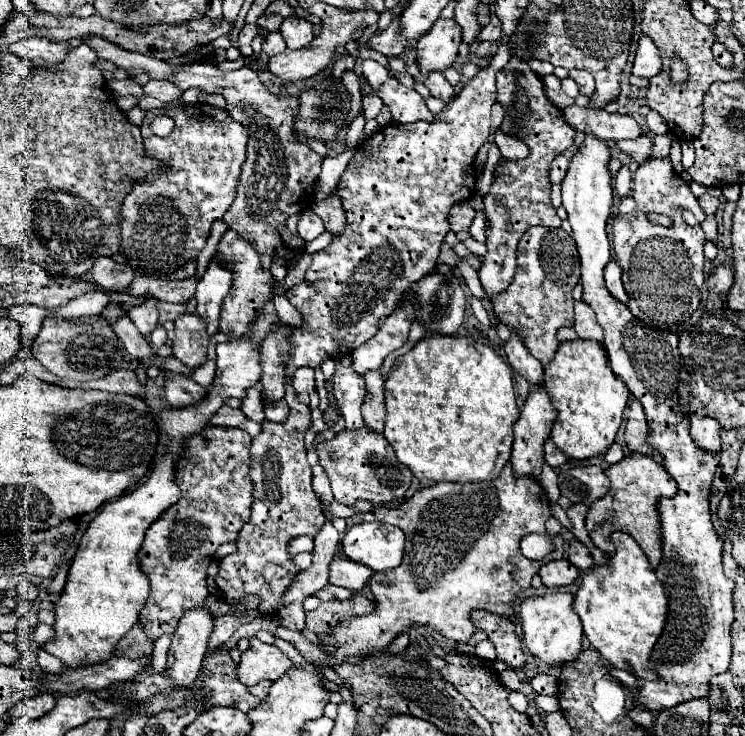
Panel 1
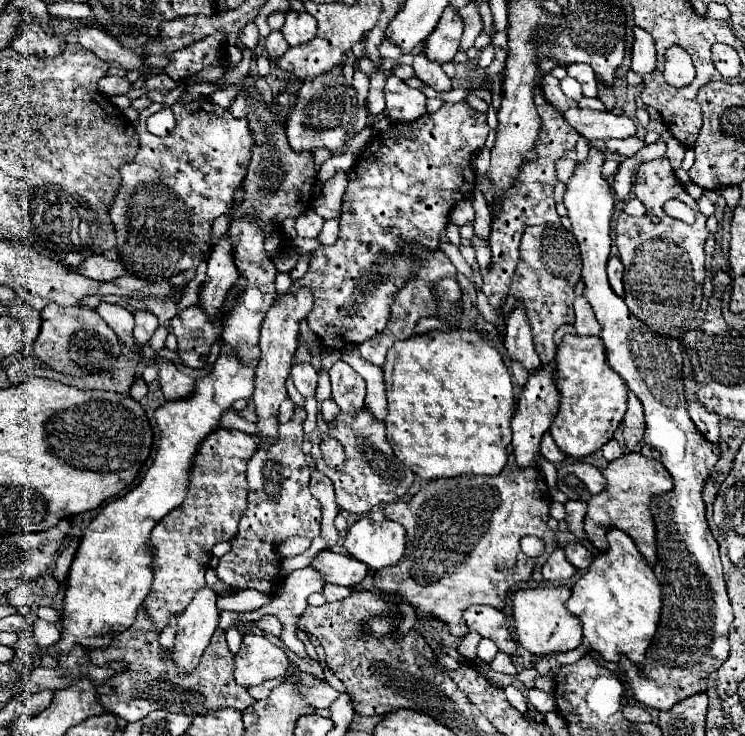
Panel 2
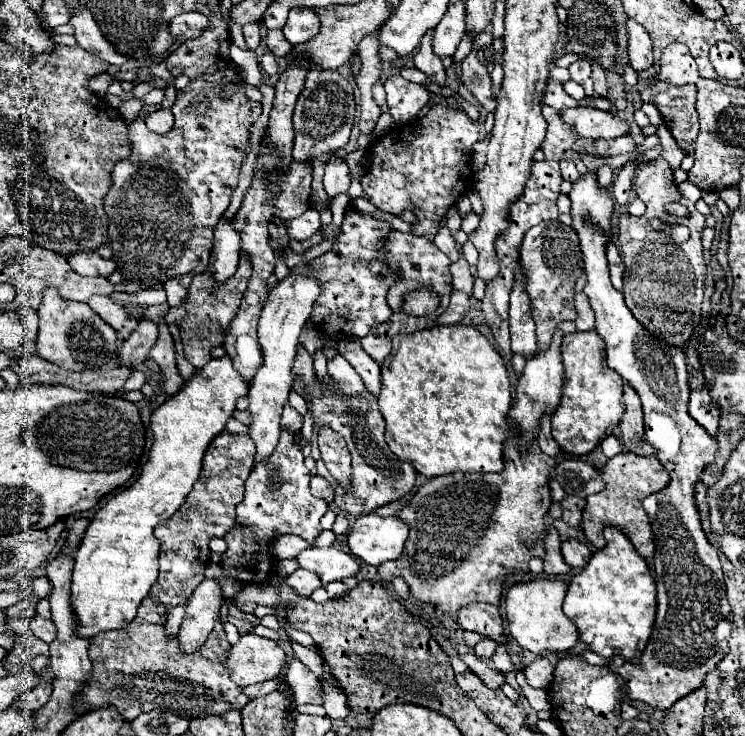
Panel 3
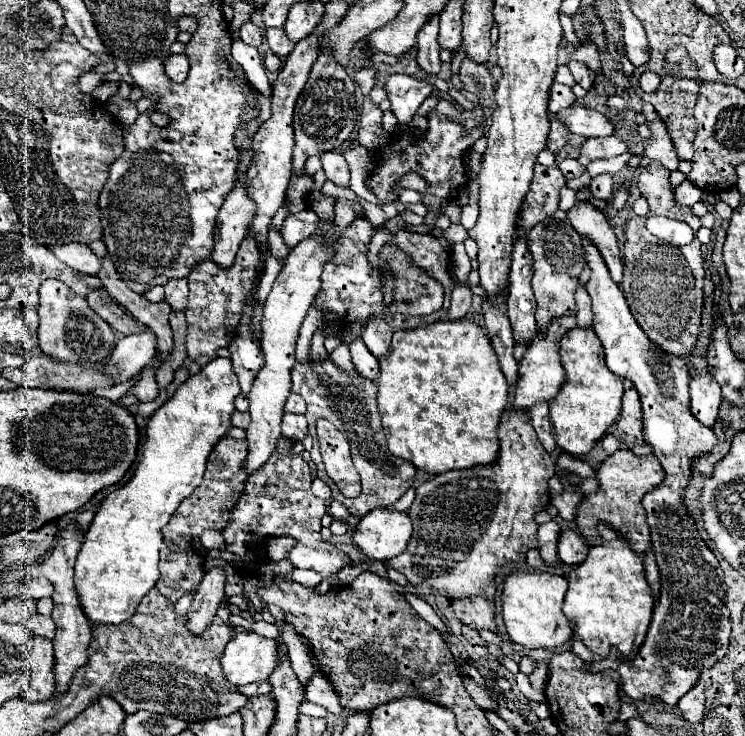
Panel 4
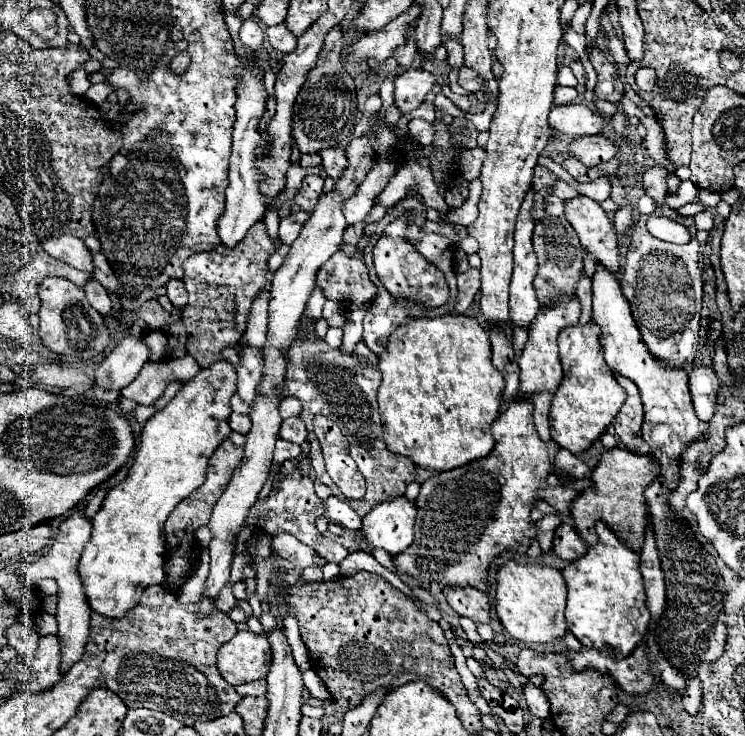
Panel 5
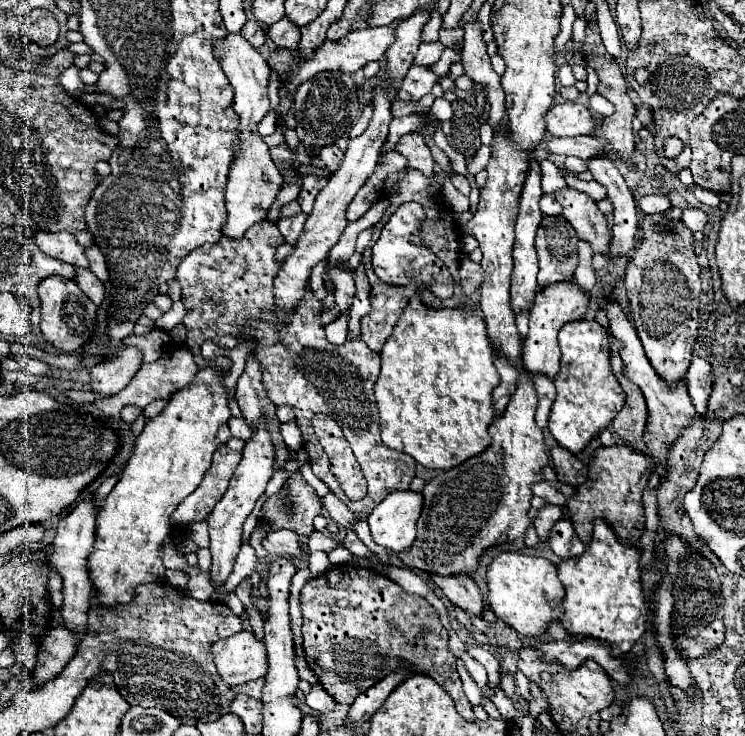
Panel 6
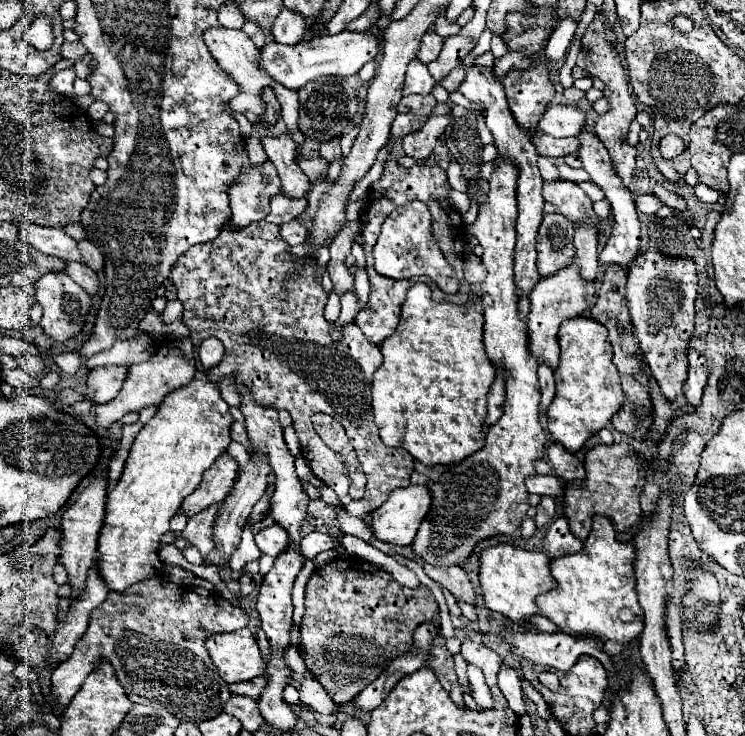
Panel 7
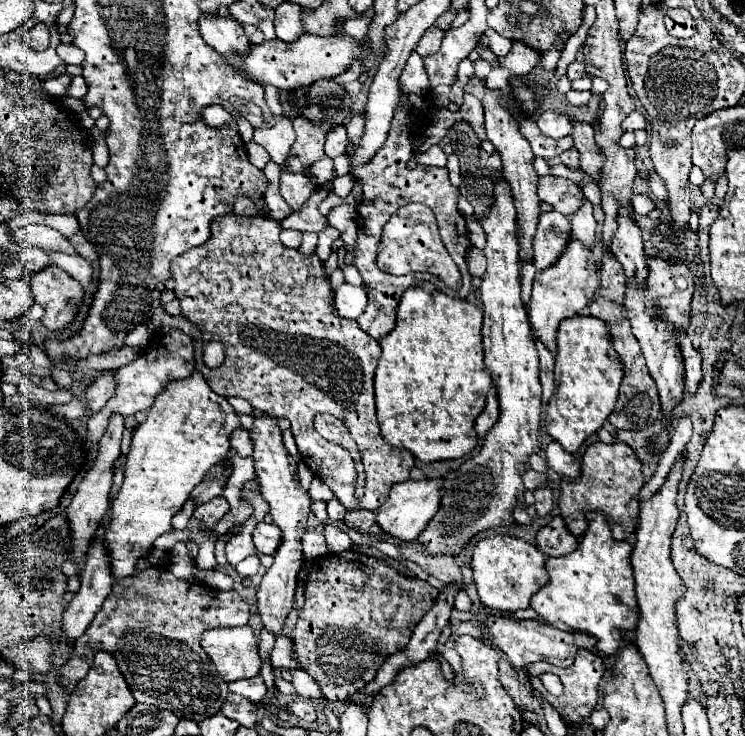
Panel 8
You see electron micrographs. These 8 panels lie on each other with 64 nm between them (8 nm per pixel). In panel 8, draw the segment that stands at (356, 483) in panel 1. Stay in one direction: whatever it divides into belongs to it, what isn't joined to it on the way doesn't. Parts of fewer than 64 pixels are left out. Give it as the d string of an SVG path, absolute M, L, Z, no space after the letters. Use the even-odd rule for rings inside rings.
M226 214L218 216L212 222L212 236L206 244L190 248L188 252L172 260L172 278L176 282L174 292L182 306L182 316L188 318L198 330L200 336L194 338L196 348L196 370L204 374L210 388L220 396L240 396L266 412L268 416L288 418L292 432L304 458L306 466L316 478L320 478L344 504L346 510L376 510L388 498L388 492L394 484L406 482L414 466L414 456L402 448L386 444L380 436L376 422L376 404L374 404L374 370L380 360L380 344L370 338L356 320L344 320L332 310L332 288L324 278L324 266L316 254L300 254L298 250L286 248L280 238L278 224L270 218L248 218ZM210 340L220 340L226 348L226 358L220 368L208 368L202 362L202 346ZM328 412L340 418L348 432L354 436L360 458L366 470L366 494L362 500L354 498L356 470L354 460L344 448L336 448L332 442L326 442L314 430L314 416Z

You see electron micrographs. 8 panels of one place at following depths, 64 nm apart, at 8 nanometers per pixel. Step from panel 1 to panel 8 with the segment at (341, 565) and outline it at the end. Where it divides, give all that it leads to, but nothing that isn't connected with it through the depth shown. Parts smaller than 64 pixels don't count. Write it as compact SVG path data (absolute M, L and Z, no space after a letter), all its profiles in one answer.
M260 522L254 530L254 544L256 544L256 550L262 552L262 554L274 554L278 550L278 544L282 542L282 532L278 532L278 526L276 524L264 524Z

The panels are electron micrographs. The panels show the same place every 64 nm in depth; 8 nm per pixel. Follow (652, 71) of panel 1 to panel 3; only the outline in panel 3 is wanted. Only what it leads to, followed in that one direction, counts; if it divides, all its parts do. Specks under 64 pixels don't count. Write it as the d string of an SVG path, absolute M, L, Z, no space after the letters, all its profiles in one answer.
M628 18L628 36L630 36L630 46L628 46L628 54L630 54L630 66L636 72L642 72L646 68L650 68L654 64L654 54L652 54L652 40L650 34L634 20Z

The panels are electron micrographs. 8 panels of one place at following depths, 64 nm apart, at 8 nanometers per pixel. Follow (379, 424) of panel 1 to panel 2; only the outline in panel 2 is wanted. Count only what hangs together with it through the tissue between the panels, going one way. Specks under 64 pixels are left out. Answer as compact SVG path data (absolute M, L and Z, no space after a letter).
M346 346L342 350L342 360L348 362L364 380L366 380L366 400L364 408L378 420L386 420L386 394L384 394L384 376L382 368L368 364L360 358L358 346Z

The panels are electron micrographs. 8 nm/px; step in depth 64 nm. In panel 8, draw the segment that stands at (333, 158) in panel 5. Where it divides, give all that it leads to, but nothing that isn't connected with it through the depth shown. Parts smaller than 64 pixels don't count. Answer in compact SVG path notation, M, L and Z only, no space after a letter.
M344 126L334 128L334 130L328 134L326 144L324 144L326 156L328 156L328 158L336 158L336 156L344 154L344 152L346 152L346 138L348 138L348 134L346 134L346 128L344 128Z

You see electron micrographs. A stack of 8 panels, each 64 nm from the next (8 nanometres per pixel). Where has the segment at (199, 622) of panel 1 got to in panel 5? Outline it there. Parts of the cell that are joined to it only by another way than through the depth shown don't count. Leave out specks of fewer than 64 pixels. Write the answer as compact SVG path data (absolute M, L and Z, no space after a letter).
M354 138L346 146L348 168L344 170L342 178L336 180L336 190L328 192L326 196L320 196L316 210L312 212L310 220L304 224L296 242L290 246L290 252L286 254L284 264L274 274L272 292L270 292L270 300L268 300L268 334L266 334L266 344L262 348L266 364L264 364L264 370L262 370L262 380L260 380L260 386L258 386L256 402L252 404L252 410L250 410L252 428L246 434L248 440L244 444L244 450L246 450L244 458L242 458L240 466L236 468L232 482L228 484L226 492L222 494L218 504L214 506L212 518L208 522L208 528L214 534L214 540L208 546L212 560L210 560L210 574L208 574L208 580L204 584L202 600L198 602L198 616L208 616L216 608L214 600L220 596L220 590L226 586L226 582L230 578L230 566L232 566L232 554L234 554L234 544L232 544L234 534L246 522L248 510L256 502L258 492L262 490L262 486L264 486L264 482L270 474L274 444L280 438L278 428L280 428L282 418L280 418L278 406L280 406L280 400L282 400L282 380L286 380L286 352L290 350L290 344L296 340L298 324L300 324L300 318L304 314L306 302L312 296L312 290L316 286L316 274L318 274L320 266L342 246L342 232L348 224L346 224L340 208L342 208L344 200L348 200L350 196L356 194L364 176L374 166L372 144L374 144L374 138Z

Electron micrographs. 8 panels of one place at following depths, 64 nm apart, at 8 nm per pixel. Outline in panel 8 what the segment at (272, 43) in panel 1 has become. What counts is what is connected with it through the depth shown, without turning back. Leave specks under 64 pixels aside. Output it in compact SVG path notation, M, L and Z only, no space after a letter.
M282 2L276 8L276 38L282 42L290 42L290 40L298 40L298 36L302 36L302 8L298 8L298 4L290 4L290 2Z

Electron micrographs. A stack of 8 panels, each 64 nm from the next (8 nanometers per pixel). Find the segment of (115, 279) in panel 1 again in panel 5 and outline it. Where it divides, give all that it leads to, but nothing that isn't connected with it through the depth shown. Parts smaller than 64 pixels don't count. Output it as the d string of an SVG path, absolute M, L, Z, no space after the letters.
M60 236L56 240L46 240L42 242L42 248L52 256L52 258L58 258L62 262L66 262L68 266L76 268L76 270L82 270L82 272L90 272L92 274L92 252L84 246L84 242L76 236Z

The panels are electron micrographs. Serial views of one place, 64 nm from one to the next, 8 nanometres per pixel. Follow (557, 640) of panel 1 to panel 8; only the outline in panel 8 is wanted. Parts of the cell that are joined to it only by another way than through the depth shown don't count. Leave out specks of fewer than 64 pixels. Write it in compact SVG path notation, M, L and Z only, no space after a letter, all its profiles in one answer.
M492 536L480 540L472 554L472 570L482 604L500 612L526 610L530 606L530 598L548 584L544 562L546 556L524 540L512 536Z

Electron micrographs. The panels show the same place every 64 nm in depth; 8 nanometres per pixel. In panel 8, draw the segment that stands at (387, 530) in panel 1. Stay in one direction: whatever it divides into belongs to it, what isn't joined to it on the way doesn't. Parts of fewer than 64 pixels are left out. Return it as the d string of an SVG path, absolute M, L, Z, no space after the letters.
M408 480L402 484L396 484L390 490L388 500L376 510L376 524L390 534L392 538L398 538L402 542L412 542L416 540L416 536L426 528L426 524L430 522L430 518L438 512L438 502L442 496L442 480Z

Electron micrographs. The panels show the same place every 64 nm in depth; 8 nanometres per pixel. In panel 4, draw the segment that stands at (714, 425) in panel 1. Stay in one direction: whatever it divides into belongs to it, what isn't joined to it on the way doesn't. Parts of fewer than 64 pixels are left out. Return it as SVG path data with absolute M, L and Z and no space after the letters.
M710 374L696 376L690 382L690 396L692 396L690 410L692 410L694 418L700 420L704 426L712 428L718 418L718 408L722 402L720 388L718 388L716 380Z

